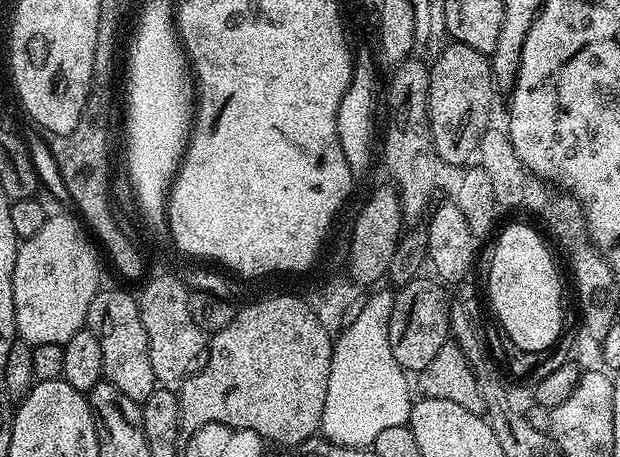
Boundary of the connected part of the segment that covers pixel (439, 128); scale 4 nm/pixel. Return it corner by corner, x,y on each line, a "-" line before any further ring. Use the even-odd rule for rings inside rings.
449,42
440,49
437,61
432,61
429,70
429,121
431,122
431,138
435,142
438,161
445,164
461,164
465,166
474,159
483,134
491,126
489,120
493,116
493,88
495,77
490,57
479,50
471,50
471,46

